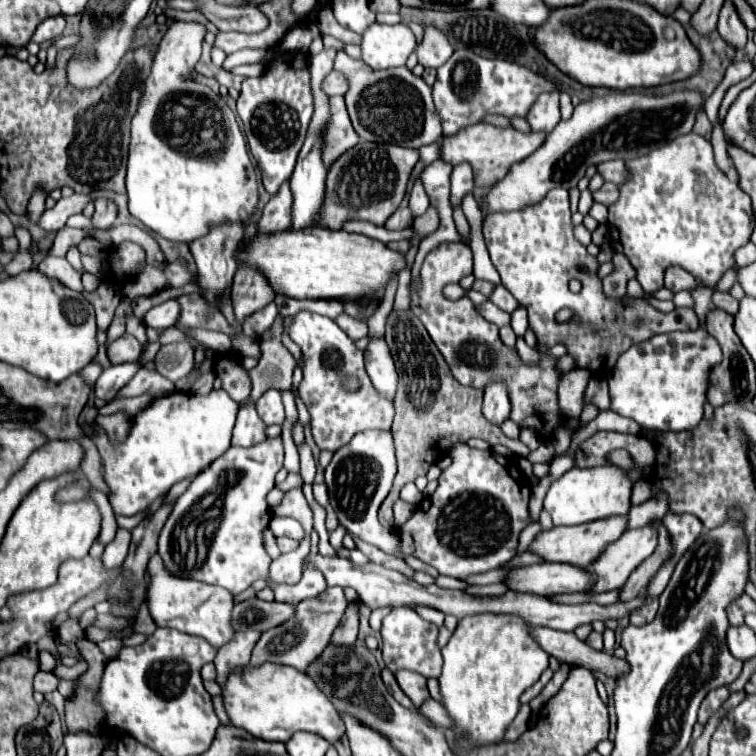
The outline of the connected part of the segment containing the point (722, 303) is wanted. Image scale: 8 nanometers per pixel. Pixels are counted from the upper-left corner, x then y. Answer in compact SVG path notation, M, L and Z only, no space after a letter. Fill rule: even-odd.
M714 291L712 295L712 303L716 309L722 309L722 311L730 311L730 315L734 315L738 311L738 301L732 299L730 293L722 293L722 291Z

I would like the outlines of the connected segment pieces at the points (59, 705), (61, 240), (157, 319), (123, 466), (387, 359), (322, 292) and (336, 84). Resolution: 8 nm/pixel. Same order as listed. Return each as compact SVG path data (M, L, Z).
M57 691L50 692L45 695L45 700L49 703L52 703L56 710L58 711L60 717L63 719L65 715L65 699L62 695Z
M64 227L64 229L58 231L52 249L54 249L54 253L56 253L58 257L64 257L66 251L68 251L72 245L78 245L78 243L80 243L82 239L86 239L86 237L92 237L92 233L90 233L90 231L84 231L84 229Z
M168 299L158 307L152 307L146 317L144 323L150 327L160 327L160 329L168 329L176 325L176 319L180 317L180 303L176 303L176 299Z
M222 389L208 395L172 393L154 399L136 415L124 443L112 445L106 433L94 437L104 461L104 481L110 489L108 499L116 515L136 515L152 505L162 493L184 477L206 469L230 447L230 433L236 421L238 403Z
M370 337L368 347L364 349L366 359L366 371L374 383L374 387L380 391L382 397L394 399L396 385L398 385L398 373L394 367L394 359L390 355L390 349L384 341L384 337Z
M306 227L300 231L288 229L280 235L264 235L258 231L252 239L244 239L244 243L238 247L236 261L260 271L270 281L274 293L292 299L360 299L362 295L380 293L388 285L392 273L398 273L406 267L406 259L402 253L388 249L376 239L322 227Z
M332 71L324 83L322 83L322 89L328 93L328 95L344 95L348 91L348 81L344 79L344 75L340 75L338 71Z

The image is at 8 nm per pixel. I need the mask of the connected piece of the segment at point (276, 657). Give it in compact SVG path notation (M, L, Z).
M328 587L318 597L304 599L300 605L296 605L296 615L288 619L288 623L282 623L280 627L274 627L272 631L266 631L260 637L260 641L252 651L250 663L262 665L266 661L272 661L280 665L294 665L296 669L304 671L308 663L312 663L328 645L332 631L338 627L346 607L348 607L348 599L344 597L344 591L340 587Z

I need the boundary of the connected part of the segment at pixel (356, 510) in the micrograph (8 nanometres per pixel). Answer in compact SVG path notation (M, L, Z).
M362 431L352 437L348 445L338 449L326 467L326 485L330 503L338 513L340 525L344 525L354 537L382 549L384 553L406 561L415 571L424 571L433 577L439 573L432 566L420 559L408 559L408 555L400 555L396 547L400 547L400 539L396 539L394 529L384 529L378 523L378 507L388 495L392 481L396 475L396 457L394 457L394 441L390 431Z

